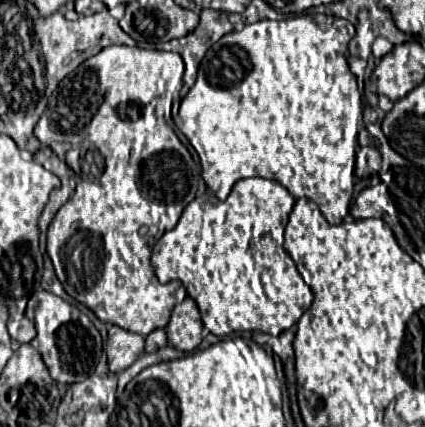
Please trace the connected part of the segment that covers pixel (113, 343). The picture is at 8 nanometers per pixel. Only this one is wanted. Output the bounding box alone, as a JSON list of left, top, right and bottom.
[106,325,144,373]

